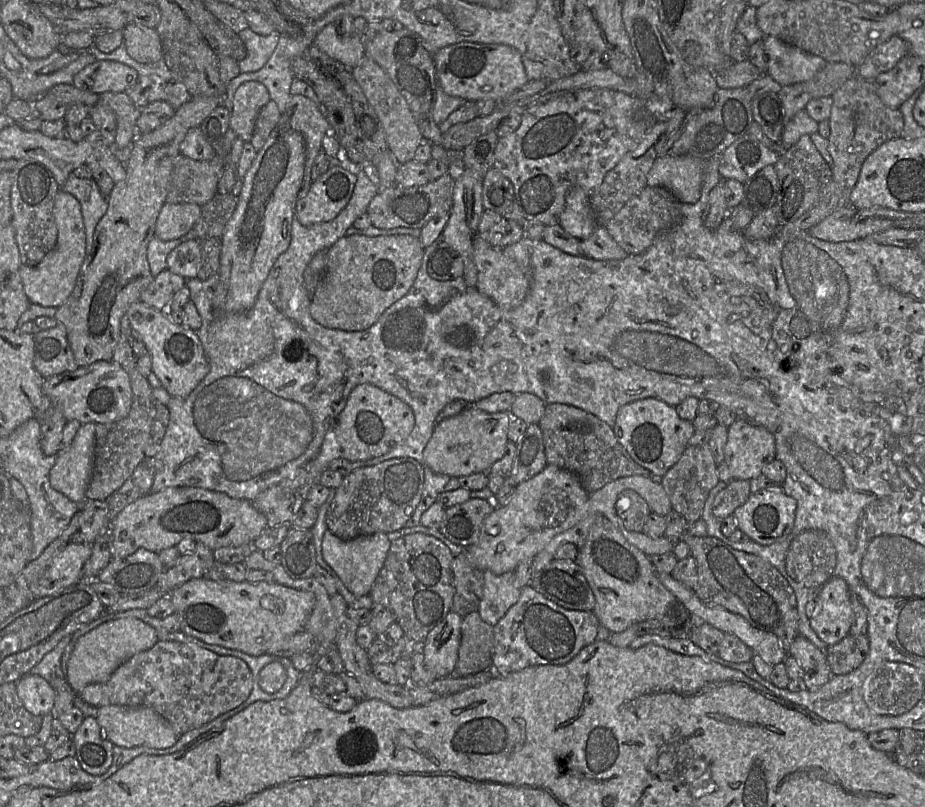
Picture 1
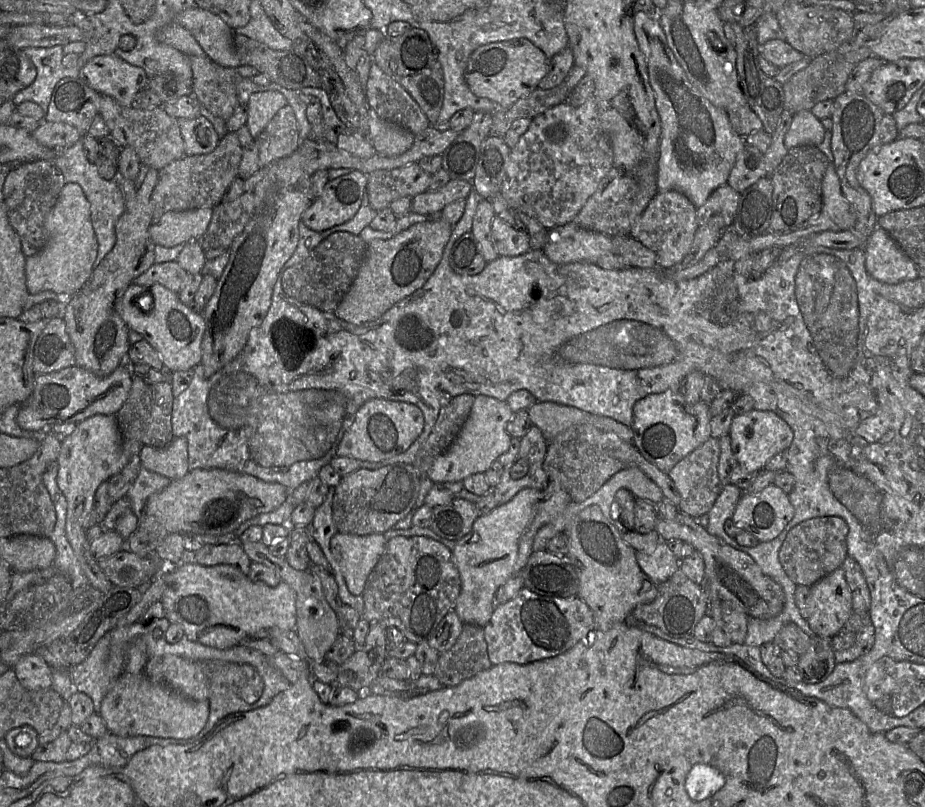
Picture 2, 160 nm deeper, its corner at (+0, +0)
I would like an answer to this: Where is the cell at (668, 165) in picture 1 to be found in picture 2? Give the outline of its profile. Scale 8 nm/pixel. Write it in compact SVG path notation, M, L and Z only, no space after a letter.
M636 12L633 30L647 63L649 83L661 119L657 187L659 191L682 192L698 208L715 189L727 183L736 157L746 145L744 137L733 130L727 111L712 104L689 82L668 47L656 15Z

